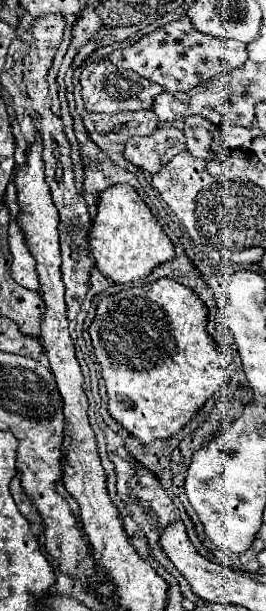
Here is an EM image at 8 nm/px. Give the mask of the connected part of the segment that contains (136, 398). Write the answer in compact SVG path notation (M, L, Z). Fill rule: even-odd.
M162 277L162 279L156 279L156 281L152 281L152 283L144 283L144 285L138 285L138 287L124 289L124 291L116 293L116 295L104 297L104 299L98 303L98 307L96 307L96 317L94 317L92 325L90 325L90 337L92 337L92 345L94 345L94 351L96 351L96 357L98 357L100 365L102 365L102 379L104 379L104 383L106 383L106 393L108 393L108 407L106 407L106 409L108 409L110 417L112 417L116 423L120 423L120 425L122 425L132 437L136 437L138 441L142 441L142 443L152 443L152 441L156 441L156 439L168 439L168 437L176 435L178 429L180 429L182 425L186 425L186 423L192 419L192 415L204 405L204 401L206 401L210 395L214 395L222 385L226 385L226 383L230 381L232 363L230 363L230 361L226 359L226 355L218 349L216 341L208 335L206 323L208 323L208 311L206 311L206 305L198 299L198 295L196 295L192 289L188 289L188 287L184 287L184 285L176 283L176 281L164 279L164 277Z

